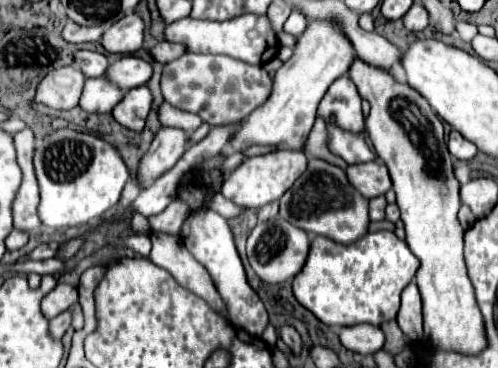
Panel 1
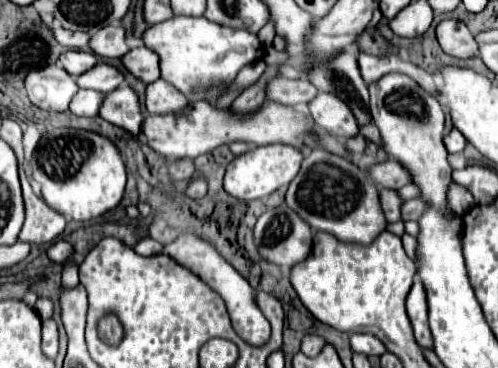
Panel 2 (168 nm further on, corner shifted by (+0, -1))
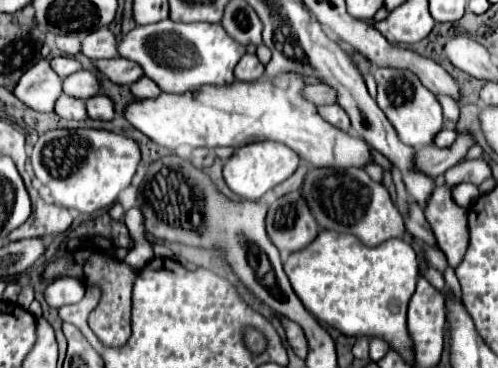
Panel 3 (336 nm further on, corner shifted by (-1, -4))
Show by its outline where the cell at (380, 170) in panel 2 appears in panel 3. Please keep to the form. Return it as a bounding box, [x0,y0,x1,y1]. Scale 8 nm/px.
[417,131,475,177]

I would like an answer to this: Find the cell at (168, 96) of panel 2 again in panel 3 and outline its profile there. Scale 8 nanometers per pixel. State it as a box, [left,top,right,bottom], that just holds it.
[129,77,161,99]

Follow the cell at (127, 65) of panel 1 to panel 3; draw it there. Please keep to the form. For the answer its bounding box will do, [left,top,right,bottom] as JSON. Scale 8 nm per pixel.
[63,71,99,99]

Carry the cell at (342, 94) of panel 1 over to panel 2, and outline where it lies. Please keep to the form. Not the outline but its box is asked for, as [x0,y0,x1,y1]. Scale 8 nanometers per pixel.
[308,94,358,138]

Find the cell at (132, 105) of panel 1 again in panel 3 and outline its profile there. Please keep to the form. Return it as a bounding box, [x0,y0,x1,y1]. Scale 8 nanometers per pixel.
[85,93,115,121]

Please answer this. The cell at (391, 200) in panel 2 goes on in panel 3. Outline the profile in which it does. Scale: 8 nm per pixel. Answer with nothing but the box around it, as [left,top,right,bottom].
[405,203,437,247]

